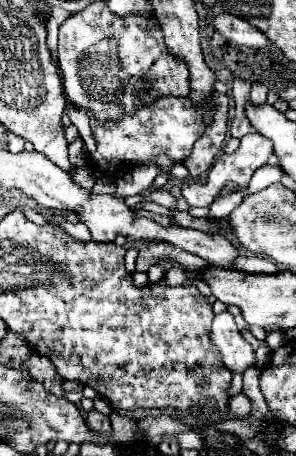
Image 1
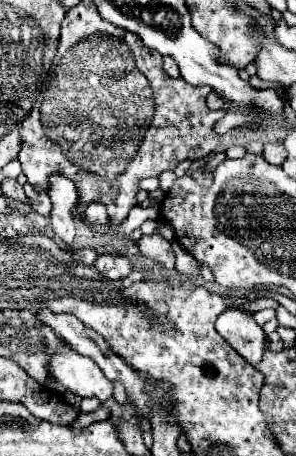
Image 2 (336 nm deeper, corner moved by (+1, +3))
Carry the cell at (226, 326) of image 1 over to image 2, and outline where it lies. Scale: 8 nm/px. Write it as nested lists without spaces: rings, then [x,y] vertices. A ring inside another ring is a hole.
[[[226,309],[216,319],[216,331],[248,363],[256,365],[262,359],[266,335],[248,313],[238,309]]]

